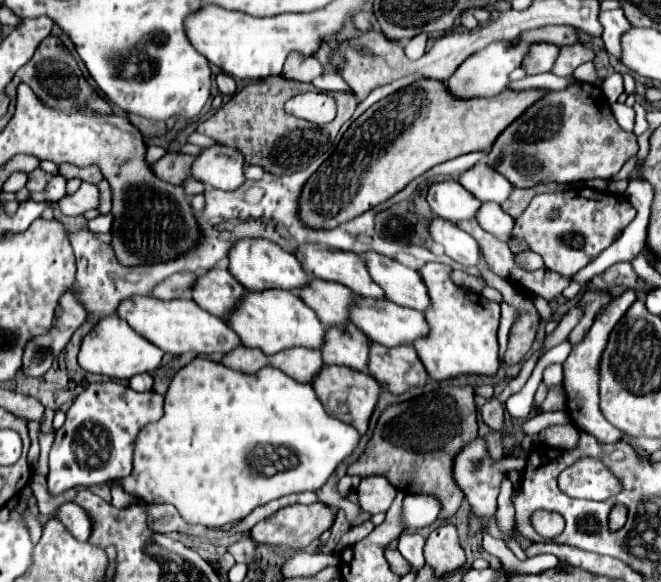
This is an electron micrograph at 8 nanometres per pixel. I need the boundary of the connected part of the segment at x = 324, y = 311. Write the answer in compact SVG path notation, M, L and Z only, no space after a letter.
M312 280L308 288L300 288L298 296L320 316L324 326L346 326L350 322L352 292L342 284L326 280Z

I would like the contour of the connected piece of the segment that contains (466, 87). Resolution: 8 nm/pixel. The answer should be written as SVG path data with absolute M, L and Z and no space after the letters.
M494 42L488 48L472 54L470 58L466 58L460 68L448 78L444 80L444 84L448 86L448 90L458 96L458 98L474 98L474 96L496 96L500 90L504 90L504 86L508 84L508 74L520 66L524 54L528 50L528 44L524 42Z

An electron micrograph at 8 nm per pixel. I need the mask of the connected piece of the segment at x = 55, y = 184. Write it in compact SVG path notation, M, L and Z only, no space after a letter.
M54 176L52 178L52 182L48 184L48 188L46 188L46 192L32 192L30 196L28 196L28 200L34 200L34 202L48 202L48 200L60 200L62 196L66 194L66 178L62 178L62 176Z

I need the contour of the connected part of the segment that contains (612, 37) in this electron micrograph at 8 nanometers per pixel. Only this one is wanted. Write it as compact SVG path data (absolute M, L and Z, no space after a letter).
M618 8L618 10L600 12L600 24L604 28L604 32L602 32L604 48L608 50L608 54L620 58L620 36L622 36L622 32L632 28L630 22L626 20L624 12Z

